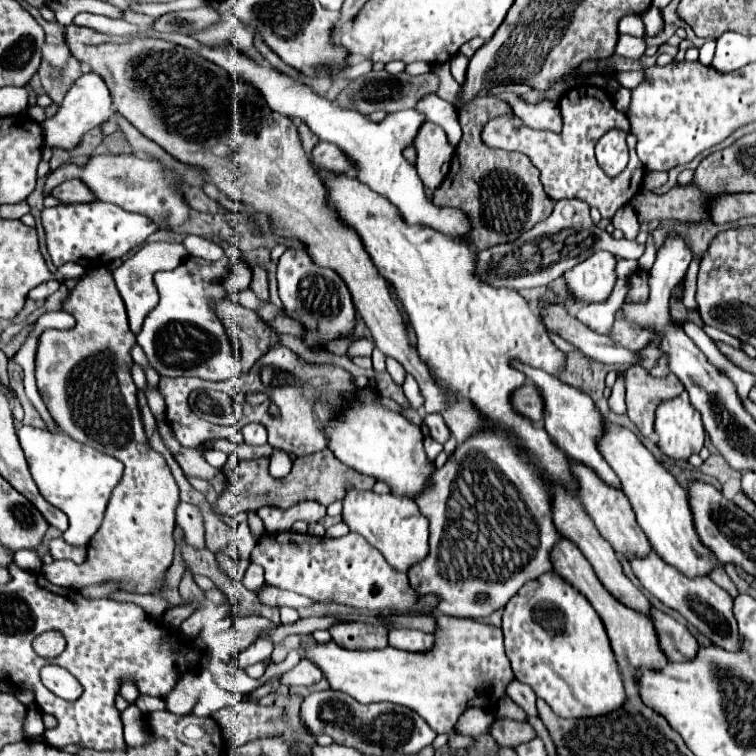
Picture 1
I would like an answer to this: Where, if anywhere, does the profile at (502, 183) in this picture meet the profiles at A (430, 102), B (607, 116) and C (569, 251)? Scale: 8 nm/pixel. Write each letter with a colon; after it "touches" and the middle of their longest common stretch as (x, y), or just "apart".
A: touches (460, 129)
B: touches (536, 169)
C: touches (520, 234)

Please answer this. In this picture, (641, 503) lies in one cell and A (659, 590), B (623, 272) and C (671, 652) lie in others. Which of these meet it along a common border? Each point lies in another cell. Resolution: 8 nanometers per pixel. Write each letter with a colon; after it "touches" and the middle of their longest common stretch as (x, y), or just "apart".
A: touches (677, 568)
B: apart
C: apart

